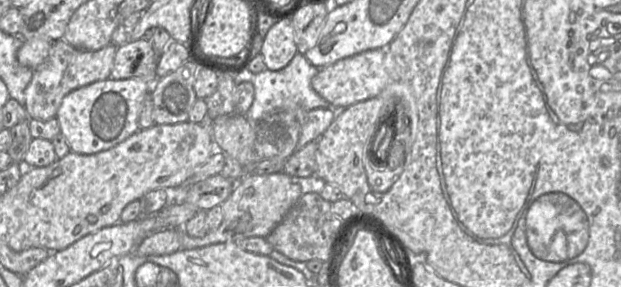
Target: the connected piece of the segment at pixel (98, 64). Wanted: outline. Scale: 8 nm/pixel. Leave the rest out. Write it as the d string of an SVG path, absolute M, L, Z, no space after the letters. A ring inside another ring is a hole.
M63 38L52 42L46 60L33 70L32 79L25 89L24 107L27 111L28 117L30 119L37 119L41 121L47 121L49 119L55 118L63 98L68 93L93 82L110 78L116 52L117 47L111 43L100 50L89 51L77 49L68 44Z

